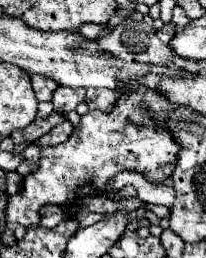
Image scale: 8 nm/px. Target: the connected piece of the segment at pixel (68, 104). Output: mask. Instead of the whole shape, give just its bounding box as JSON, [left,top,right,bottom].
[53,87,87,115]

